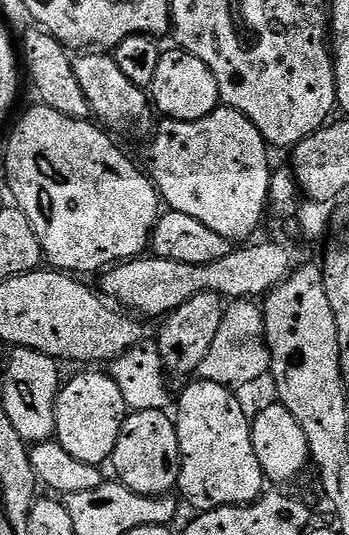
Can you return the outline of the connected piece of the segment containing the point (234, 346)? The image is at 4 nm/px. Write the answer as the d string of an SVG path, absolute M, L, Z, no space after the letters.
M236 300L224 311L224 319L218 328L218 336L214 336L214 344L210 344L210 352L206 360L202 360L198 374L205 382L213 382L219 386L227 386L233 392L240 392L243 386L256 382L272 369L272 353L264 336L264 311L255 301Z

